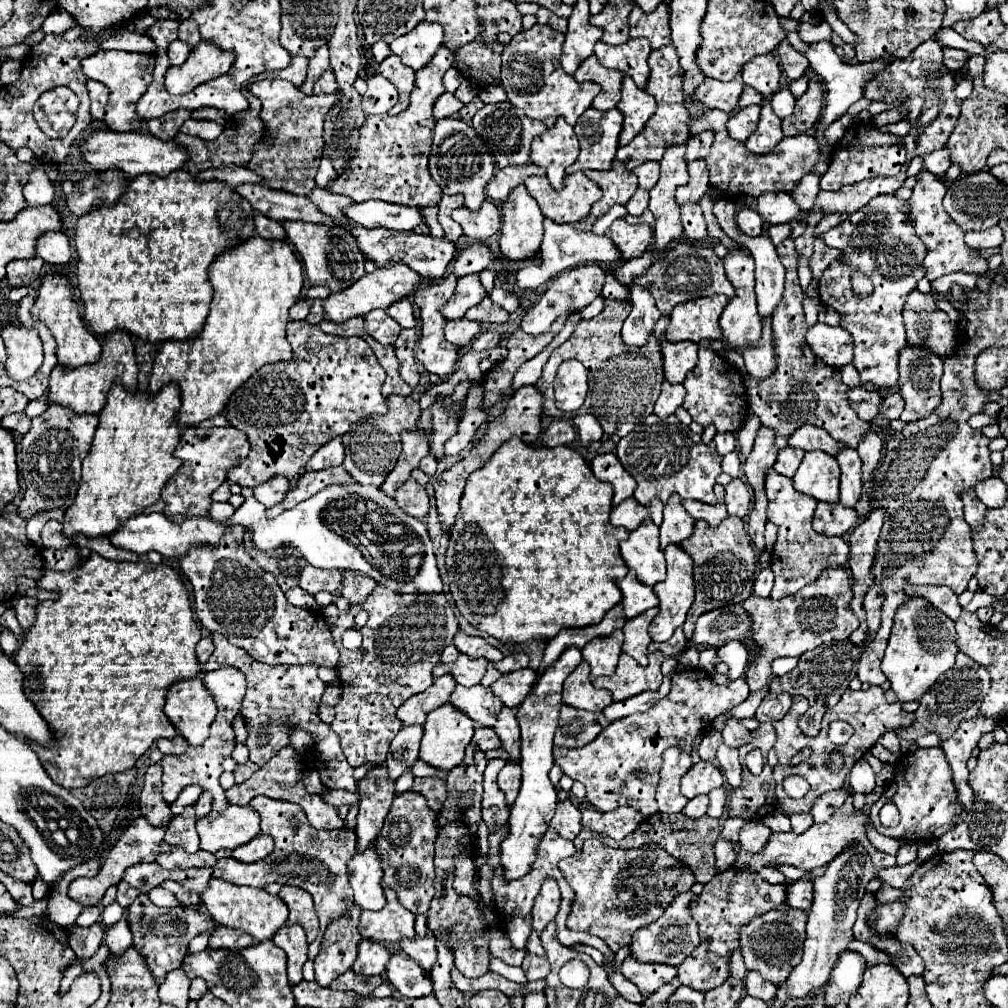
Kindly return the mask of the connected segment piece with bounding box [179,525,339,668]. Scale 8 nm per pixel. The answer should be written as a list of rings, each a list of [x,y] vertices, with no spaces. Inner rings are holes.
[[[241,525],[230,526],[215,548],[211,544],[203,548],[191,548],[185,556],[179,558],[179,568],[185,574],[185,578],[193,586],[195,596],[195,616],[209,632],[219,632],[225,636],[231,644],[243,648],[259,662],[265,664],[317,664],[335,668],[339,660],[339,650],[333,644],[329,624],[325,622],[321,610],[301,612],[293,604],[287,602],[283,590],[279,588],[273,574],[265,572],[245,550],[243,546],[243,534],[245,528]],[[225,558],[225,568],[213,568],[215,562],[221,562]]]

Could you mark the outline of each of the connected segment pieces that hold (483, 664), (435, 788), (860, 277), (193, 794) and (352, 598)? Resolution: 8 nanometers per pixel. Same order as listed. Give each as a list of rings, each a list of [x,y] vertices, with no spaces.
[[[459,654],[459,658],[453,664],[437,664],[433,670],[433,676],[439,678],[443,674],[451,674],[457,684],[461,686],[475,686],[481,682],[487,670],[487,660],[485,658],[469,658],[465,654]]]
[[[415,778],[411,792],[425,796],[433,812],[439,812],[443,806],[443,800],[447,798],[447,786],[445,786],[445,780],[441,778]]]
[[[853,272],[851,286],[853,286],[853,292],[857,292],[859,298],[865,298],[865,296],[869,296],[873,292],[871,280],[865,274],[861,274],[861,272]]]
[[[189,786],[189,788],[185,788],[185,790],[179,794],[179,798],[175,800],[175,804],[171,804],[171,812],[173,812],[175,816],[181,814],[181,810],[183,810],[185,806],[197,802],[199,794],[201,794],[201,788],[197,788],[197,786]]]
[[[345,570],[343,572],[343,586],[341,586],[341,596],[349,602],[349,604],[361,604],[377,586],[377,582],[369,576],[365,576],[363,572],[355,572],[355,570]]]

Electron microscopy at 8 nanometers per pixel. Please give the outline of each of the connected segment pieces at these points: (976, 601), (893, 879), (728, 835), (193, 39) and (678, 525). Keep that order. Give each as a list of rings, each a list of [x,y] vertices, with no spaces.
[[[978,590],[974,593],[972,600],[964,607],[965,610],[974,613],[977,609],[981,607],[989,607],[994,602],[994,597],[989,594],[983,592],[982,590]]]
[[[911,862],[911,864],[905,864],[905,866],[891,866],[891,868],[885,868],[885,870],[879,870],[877,876],[885,882],[885,884],[891,884],[893,888],[901,888],[905,884],[905,880],[909,876],[913,876],[913,872],[917,870],[919,862]]]
[[[725,818],[725,824],[723,824],[723,830],[721,830],[721,838],[729,840],[733,844],[733,848],[737,850],[737,838],[739,838],[739,830],[741,826],[745,824],[745,820],[741,818]]]
[[[189,18],[185,22],[181,22],[181,26],[179,26],[179,38],[187,40],[187,44],[191,44],[191,46],[199,44],[201,36],[199,36],[197,24],[193,24],[193,20],[189,20]]]
[[[673,494],[663,510],[663,524],[661,524],[661,548],[665,550],[669,544],[683,542],[693,532],[695,520],[685,512],[681,498]]]

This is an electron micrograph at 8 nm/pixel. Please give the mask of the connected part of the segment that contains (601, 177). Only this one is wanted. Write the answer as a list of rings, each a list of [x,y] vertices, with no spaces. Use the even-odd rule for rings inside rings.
[[[615,160],[615,166],[611,170],[607,170],[607,172],[589,170],[585,174],[593,182],[597,182],[599,188],[603,190],[601,200],[591,210],[591,214],[595,218],[601,218],[615,204],[627,204],[629,198],[637,190],[637,176],[633,172],[629,172],[619,160]]]

